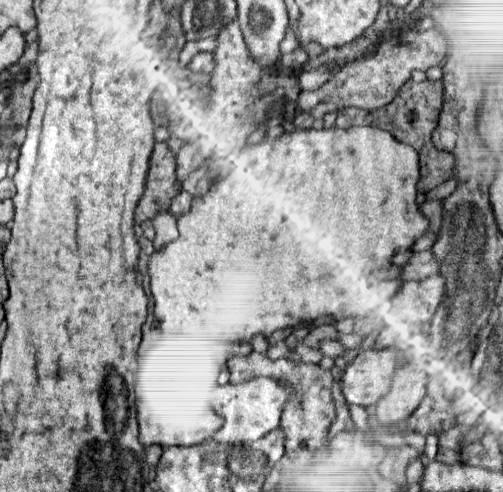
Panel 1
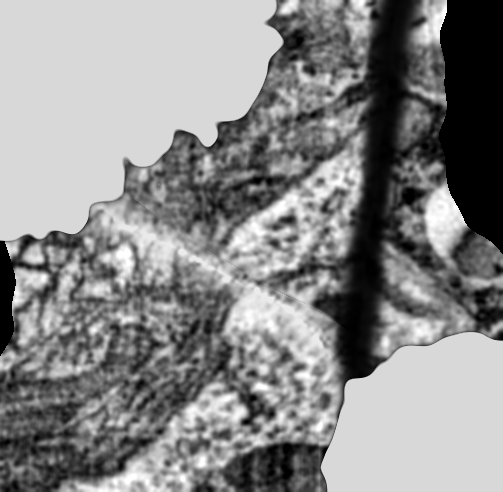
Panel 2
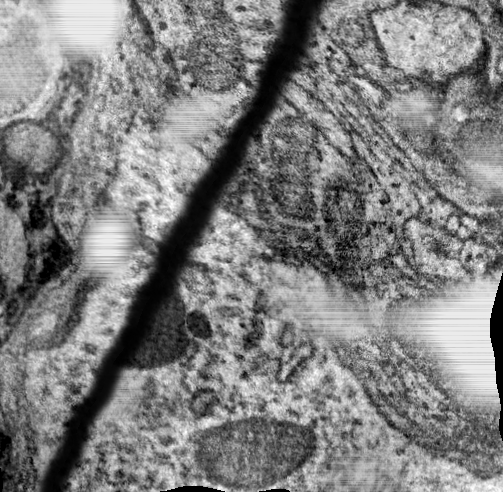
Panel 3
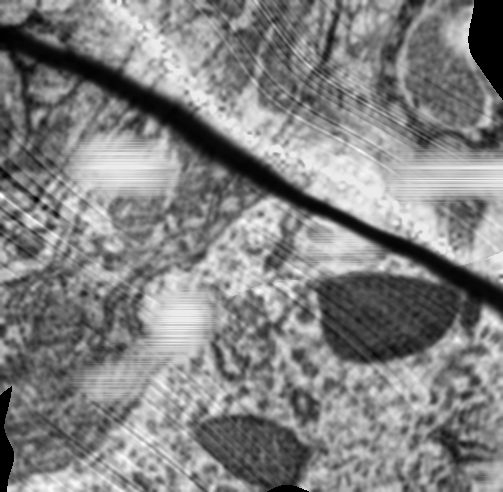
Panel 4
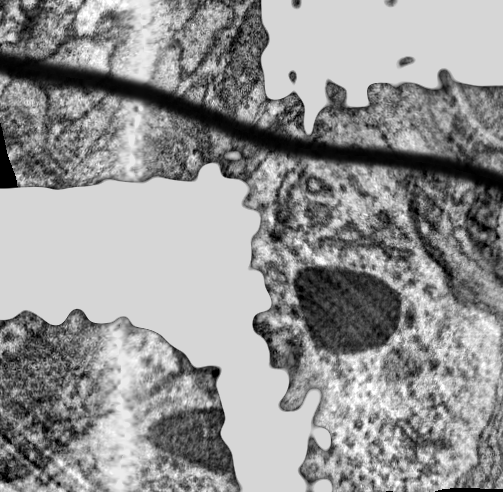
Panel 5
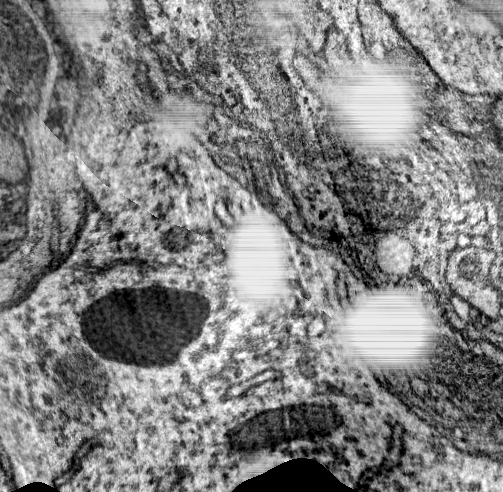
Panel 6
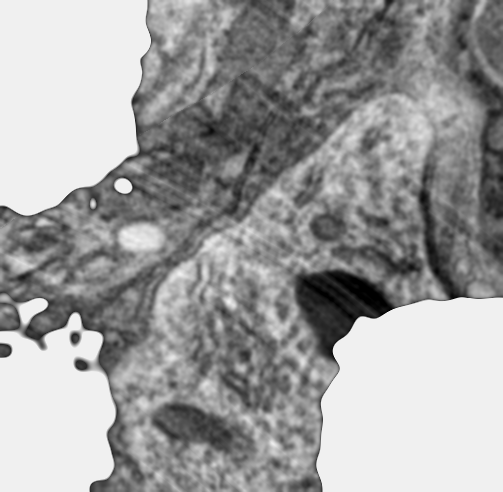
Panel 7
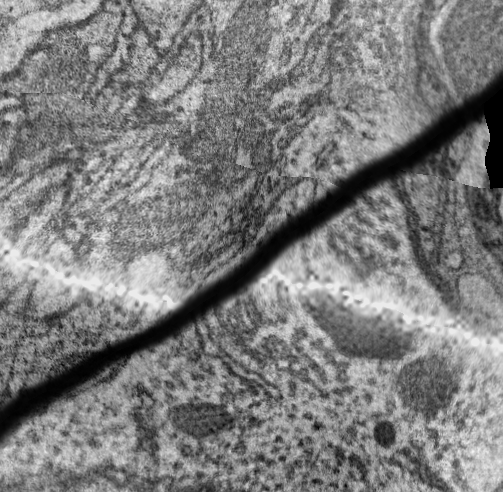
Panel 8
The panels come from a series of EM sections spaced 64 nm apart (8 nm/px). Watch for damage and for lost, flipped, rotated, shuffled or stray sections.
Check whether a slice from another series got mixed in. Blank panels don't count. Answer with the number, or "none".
1

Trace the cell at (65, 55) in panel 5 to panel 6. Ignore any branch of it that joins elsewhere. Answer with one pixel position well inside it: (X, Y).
(466, 51)

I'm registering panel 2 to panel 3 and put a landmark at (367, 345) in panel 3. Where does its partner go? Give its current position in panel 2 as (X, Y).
(166, 374)

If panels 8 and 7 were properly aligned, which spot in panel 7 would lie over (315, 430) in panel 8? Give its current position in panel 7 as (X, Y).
(284, 453)

